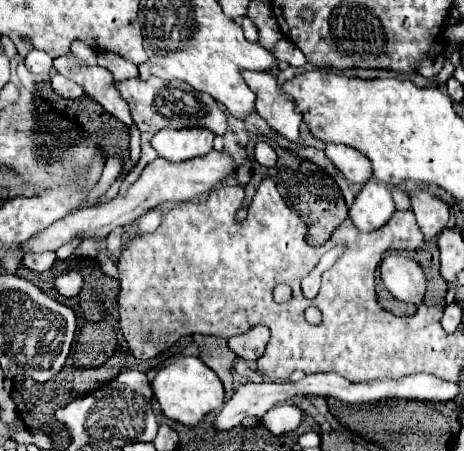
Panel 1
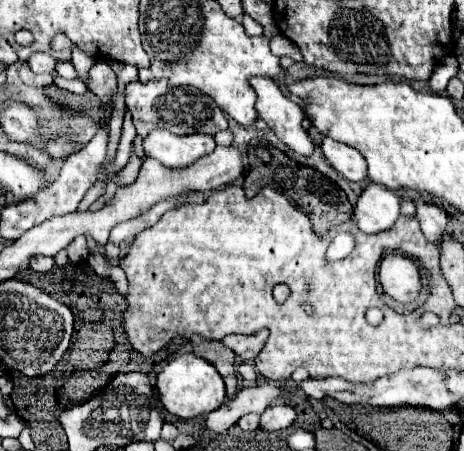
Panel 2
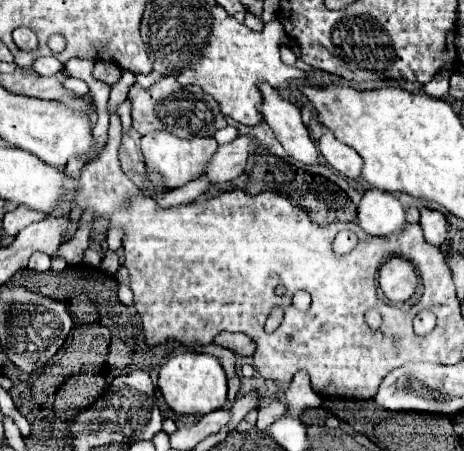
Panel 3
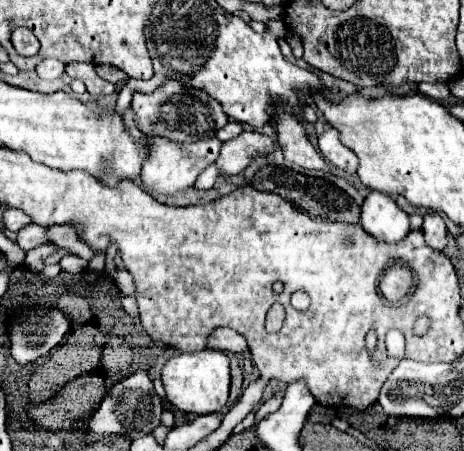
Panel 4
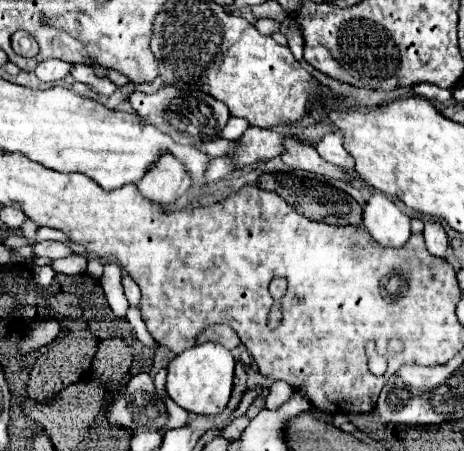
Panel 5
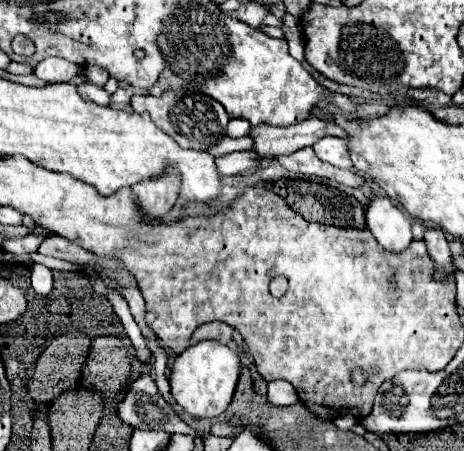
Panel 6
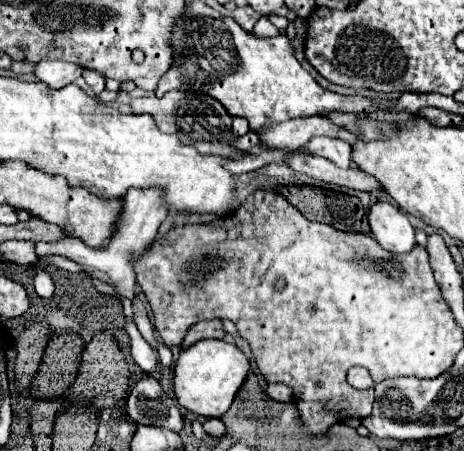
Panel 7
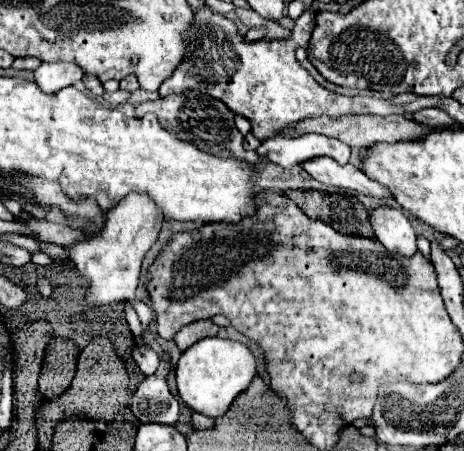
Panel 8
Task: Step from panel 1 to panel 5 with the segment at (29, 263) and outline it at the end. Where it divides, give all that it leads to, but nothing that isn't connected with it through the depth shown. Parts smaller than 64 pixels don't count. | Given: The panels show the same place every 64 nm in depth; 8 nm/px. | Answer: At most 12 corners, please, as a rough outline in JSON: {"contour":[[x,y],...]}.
{"contour":[[40,242],[37,257],[68,258],[76,254],[64,242]]}

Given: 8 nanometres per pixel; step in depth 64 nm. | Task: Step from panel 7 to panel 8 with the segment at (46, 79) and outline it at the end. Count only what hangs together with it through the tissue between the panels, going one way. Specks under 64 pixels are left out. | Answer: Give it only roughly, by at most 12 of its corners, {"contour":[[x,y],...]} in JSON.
{"contour":[[42,62],[34,72],[46,94],[82,80],[72,62]]}

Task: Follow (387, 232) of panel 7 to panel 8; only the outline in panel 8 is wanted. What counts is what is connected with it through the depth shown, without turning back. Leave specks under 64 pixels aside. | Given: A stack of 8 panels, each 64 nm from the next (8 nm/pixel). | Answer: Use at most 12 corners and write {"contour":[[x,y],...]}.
{"contour":[[376,208],[370,222],[392,254],[414,256],[416,232],[402,210]]}

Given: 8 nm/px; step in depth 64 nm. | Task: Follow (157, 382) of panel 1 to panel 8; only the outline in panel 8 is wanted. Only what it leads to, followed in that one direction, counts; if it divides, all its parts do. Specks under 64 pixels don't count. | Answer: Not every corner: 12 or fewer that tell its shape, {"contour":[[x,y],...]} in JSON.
{"contour":[[218,336],[182,352],[178,394],[218,418],[258,374],[248,346]]}

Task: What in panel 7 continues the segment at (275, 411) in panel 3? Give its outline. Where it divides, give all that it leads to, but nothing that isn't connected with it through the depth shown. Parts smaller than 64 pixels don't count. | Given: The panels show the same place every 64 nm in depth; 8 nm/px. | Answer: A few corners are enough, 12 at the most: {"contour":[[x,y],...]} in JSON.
{"contour":[[268,384],[266,392],[280,402],[290,402],[292,392],[282,384]]}

